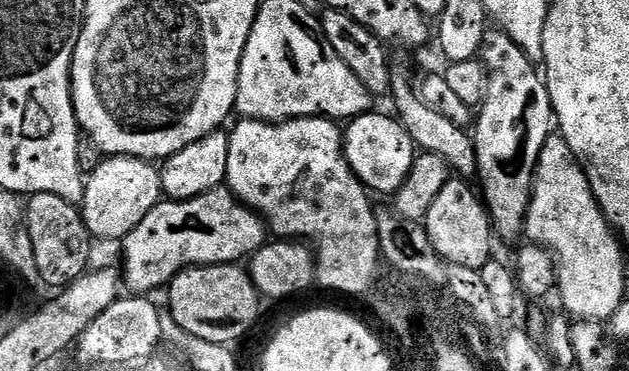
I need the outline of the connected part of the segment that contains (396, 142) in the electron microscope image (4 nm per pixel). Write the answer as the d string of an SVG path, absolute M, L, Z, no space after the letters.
M367 113L349 120L344 127L346 160L355 177L371 192L393 196L399 185L406 180L414 164L416 148L412 137L404 130L393 114Z

